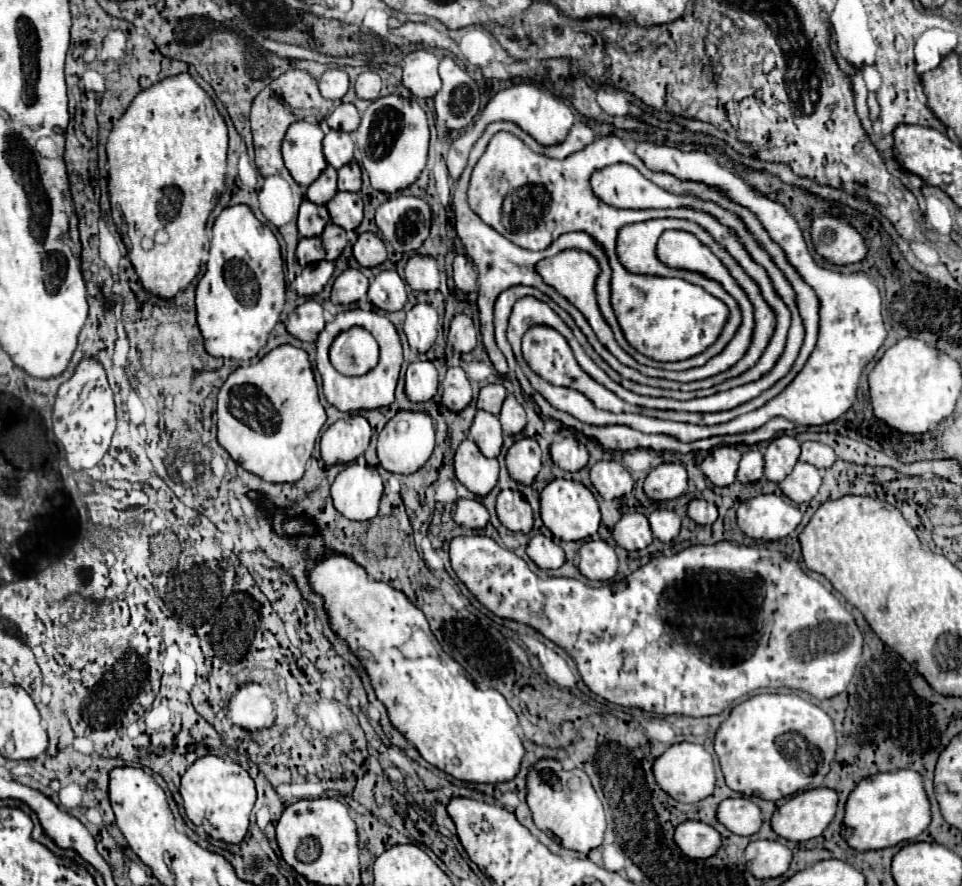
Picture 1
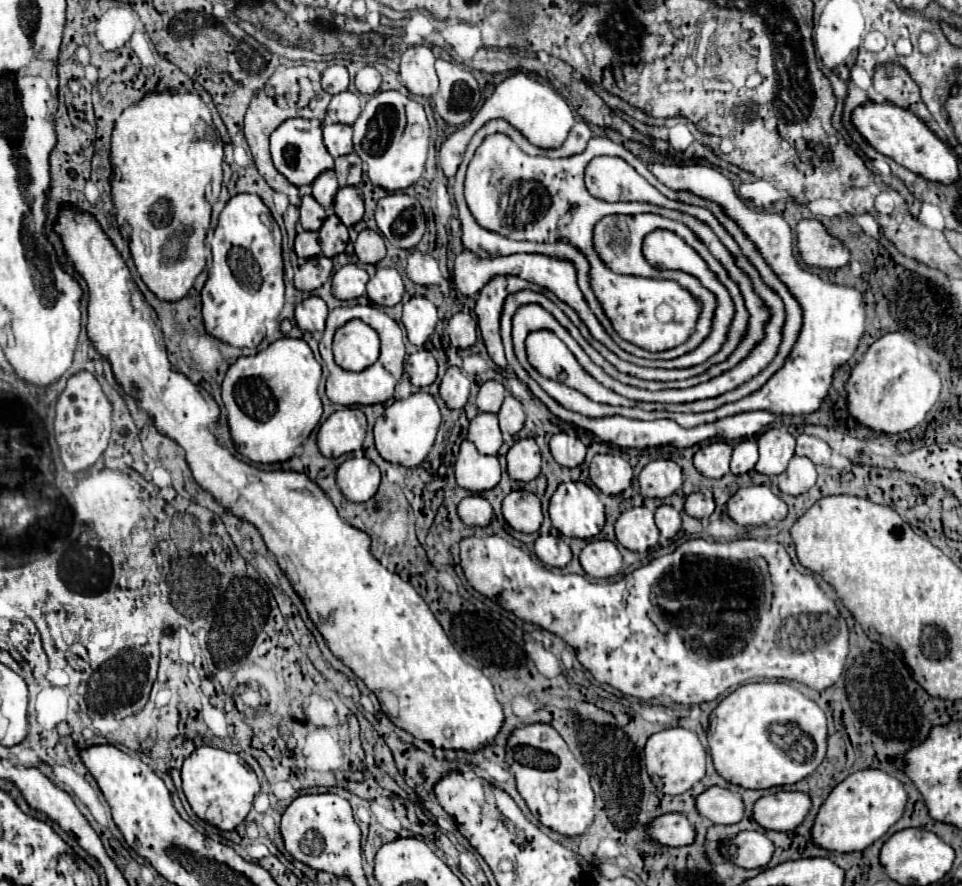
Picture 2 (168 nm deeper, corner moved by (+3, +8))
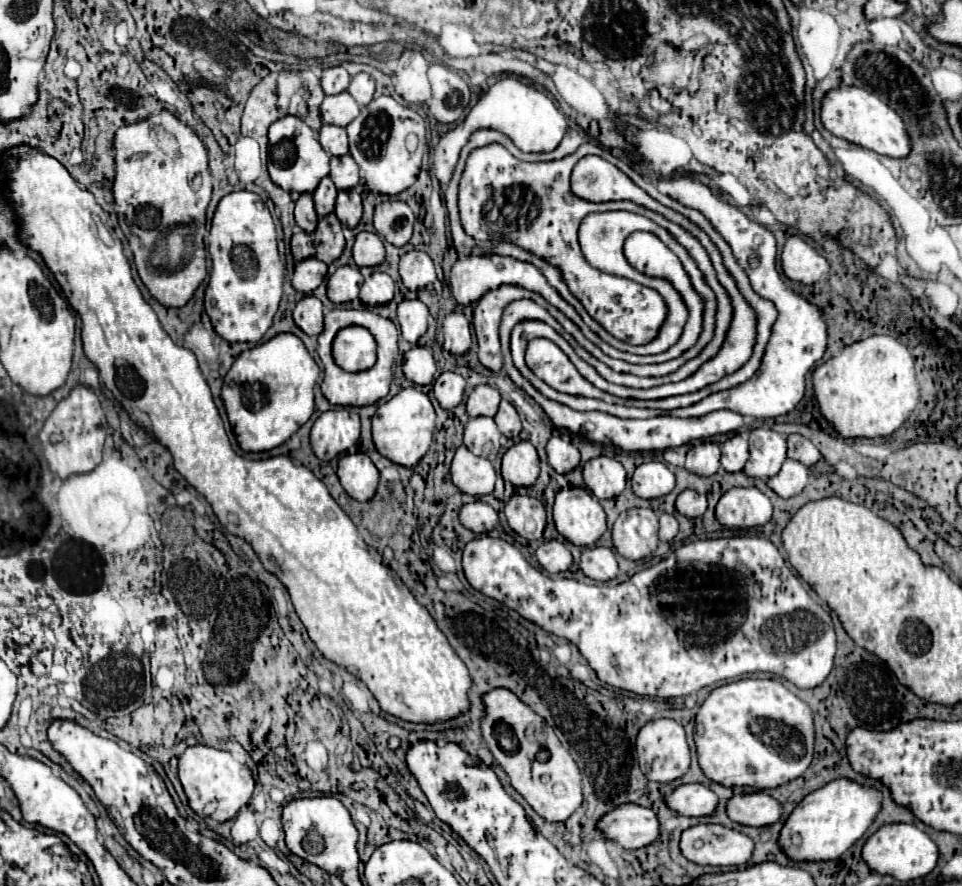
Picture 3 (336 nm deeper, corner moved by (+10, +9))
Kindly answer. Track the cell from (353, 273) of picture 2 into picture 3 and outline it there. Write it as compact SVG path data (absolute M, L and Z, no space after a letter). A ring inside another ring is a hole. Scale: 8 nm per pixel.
M343 265L329 277L327 297L333 303L349 303L357 299L361 283L363 283L363 275L359 273L359 269L351 265Z

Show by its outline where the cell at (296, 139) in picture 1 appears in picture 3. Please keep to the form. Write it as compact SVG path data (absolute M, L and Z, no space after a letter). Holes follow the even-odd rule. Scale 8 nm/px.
M281 117L279 121L275 121L269 127L269 161L271 165L267 165L269 175L273 179L273 183L277 183L281 189L285 191L297 191L297 193L313 193L317 183L329 173L329 157L323 151L321 143L315 139L313 129L299 117Z

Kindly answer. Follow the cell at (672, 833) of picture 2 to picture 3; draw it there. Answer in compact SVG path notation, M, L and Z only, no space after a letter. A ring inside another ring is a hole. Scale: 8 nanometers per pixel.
M639 805L617 807L617 811L611 811L601 819L599 829L607 839L617 841L625 849L647 847L661 835L657 815Z

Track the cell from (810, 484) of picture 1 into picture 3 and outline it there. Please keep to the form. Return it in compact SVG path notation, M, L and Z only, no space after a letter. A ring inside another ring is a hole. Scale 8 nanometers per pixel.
M787 459L787 461L783 463L781 471L779 471L775 477L767 479L767 485L769 485L779 497L789 499L789 497L799 495L799 493L805 489L807 481L809 481L809 469L807 469L803 463L799 463L799 461Z

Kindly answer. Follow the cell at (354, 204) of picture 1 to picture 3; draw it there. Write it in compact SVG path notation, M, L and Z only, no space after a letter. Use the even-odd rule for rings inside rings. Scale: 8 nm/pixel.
M353 189L339 191L337 203L335 203L335 215L341 219L345 227L355 227L361 219L363 207L361 207L361 197Z

